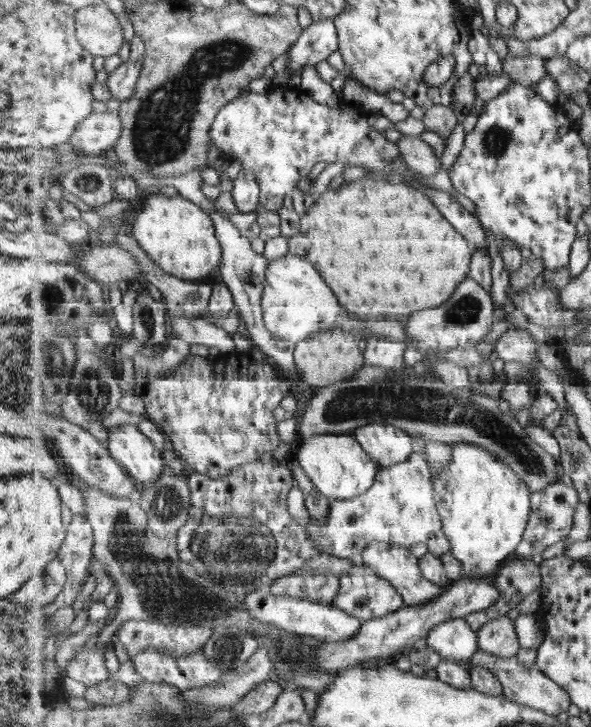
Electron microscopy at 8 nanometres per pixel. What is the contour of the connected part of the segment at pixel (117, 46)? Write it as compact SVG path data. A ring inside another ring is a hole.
M102 1L78 9L76 12L76 32L79 42L94 56L119 54L125 34L123 26Z

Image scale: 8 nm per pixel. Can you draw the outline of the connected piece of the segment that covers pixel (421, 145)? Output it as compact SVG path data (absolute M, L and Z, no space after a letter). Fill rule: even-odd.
M403 135L397 144L407 164L415 173L423 174L426 179L435 176L443 168L441 158L438 158L434 148L420 135Z

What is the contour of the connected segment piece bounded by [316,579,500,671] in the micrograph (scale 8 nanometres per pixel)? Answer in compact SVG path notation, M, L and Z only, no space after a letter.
M460 579L452 582L434 601L417 606L404 605L389 617L362 621L361 633L357 637L350 638L350 641L324 642L316 646L320 668L337 671L359 664L379 662L382 659L393 660L397 655L410 649L417 640L427 639L427 635L434 626L452 619L467 619L468 615L476 616L479 611L493 605L499 597L500 592L491 580L463 582Z

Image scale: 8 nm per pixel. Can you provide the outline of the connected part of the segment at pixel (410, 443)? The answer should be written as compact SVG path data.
M373 423L359 427L353 434L379 467L405 462L417 452L413 437L396 426Z

